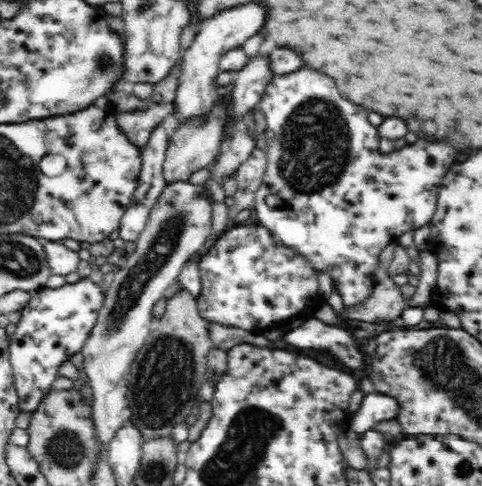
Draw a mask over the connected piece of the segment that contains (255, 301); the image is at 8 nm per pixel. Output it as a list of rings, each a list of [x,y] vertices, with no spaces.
[[[252,220],[217,235],[214,245],[198,258],[197,265],[202,283],[196,297],[197,307],[208,324],[265,335],[300,314],[303,321],[316,317],[313,313],[316,308],[326,304],[311,264],[298,251],[275,242],[269,231],[262,232]]]

